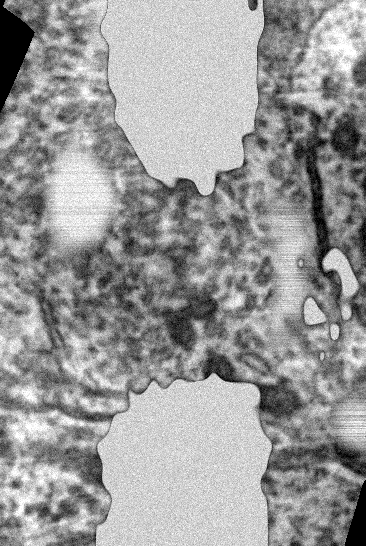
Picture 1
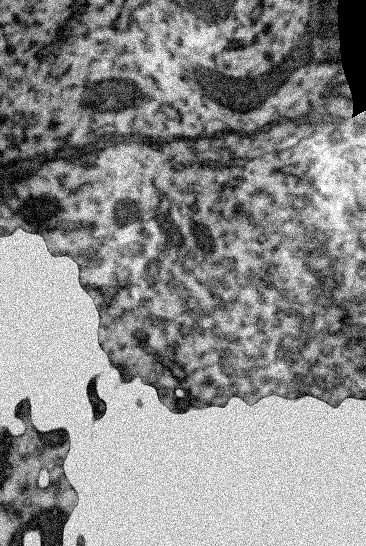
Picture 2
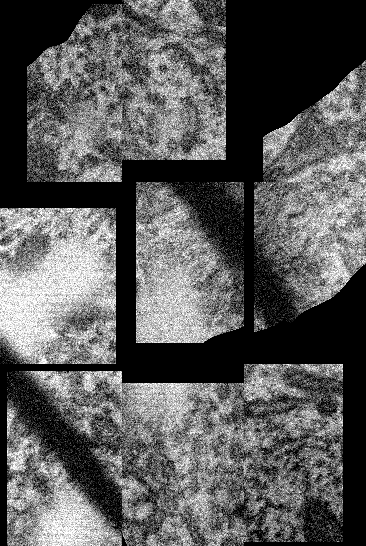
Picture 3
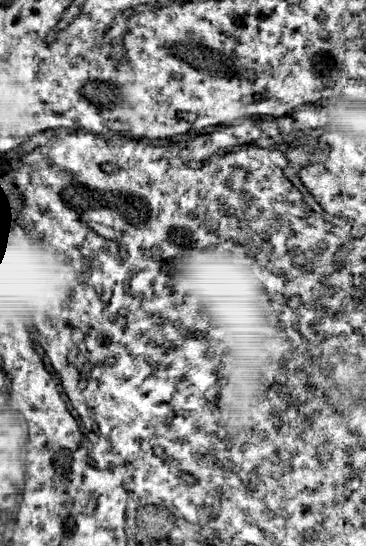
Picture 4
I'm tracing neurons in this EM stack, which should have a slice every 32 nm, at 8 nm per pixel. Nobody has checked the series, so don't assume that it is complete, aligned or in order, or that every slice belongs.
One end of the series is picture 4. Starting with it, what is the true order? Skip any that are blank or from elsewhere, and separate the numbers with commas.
4, 1, 3, 2

